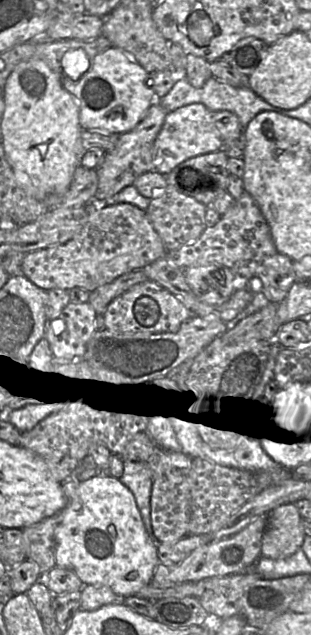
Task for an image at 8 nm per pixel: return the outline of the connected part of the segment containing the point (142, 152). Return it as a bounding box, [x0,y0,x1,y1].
[96,101,166,200]

